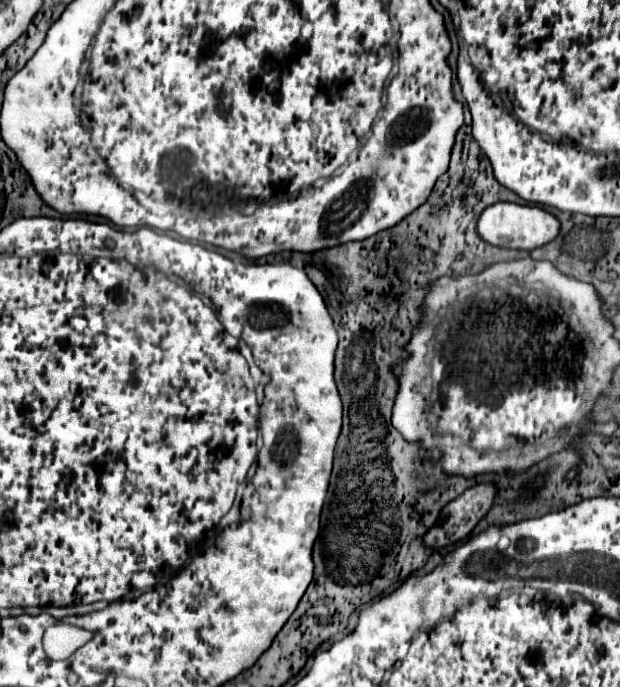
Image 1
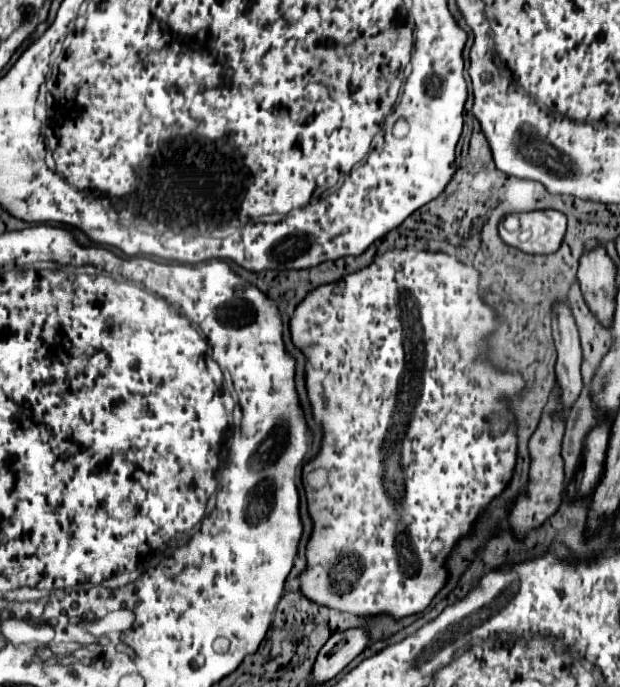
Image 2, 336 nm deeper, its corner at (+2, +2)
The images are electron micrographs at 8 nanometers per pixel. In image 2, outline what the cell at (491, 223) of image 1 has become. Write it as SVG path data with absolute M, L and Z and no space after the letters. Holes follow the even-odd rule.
M545 209L545 211L529 211L529 213L517 213L521 221L521 231L531 231L531 237L527 241L519 241L519 233L509 233L499 225L501 239L521 249L523 253L555 253L565 237L567 229L567 217L559 211Z

